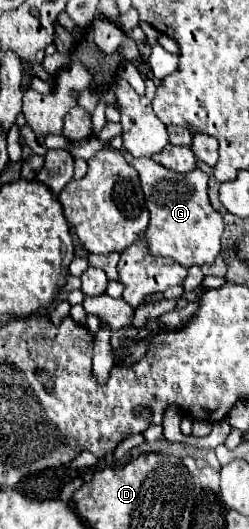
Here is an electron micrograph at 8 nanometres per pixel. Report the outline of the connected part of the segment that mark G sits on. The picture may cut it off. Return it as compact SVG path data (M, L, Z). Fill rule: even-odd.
M126 152L126 162L138 172L142 190L146 194L146 206L150 210L150 226L142 234L150 242L150 254L170 256L184 268L214 264L222 250L222 216L210 206L208 200L208 174L192 170L188 174L166 172L150 158L134 158Z

